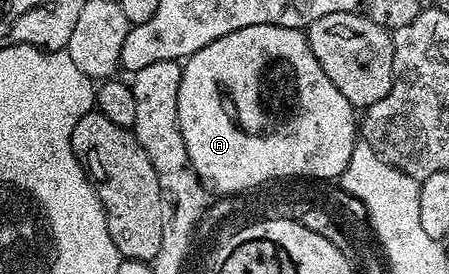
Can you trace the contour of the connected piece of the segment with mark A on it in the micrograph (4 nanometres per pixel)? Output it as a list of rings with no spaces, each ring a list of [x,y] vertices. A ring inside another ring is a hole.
[[[256,24],[248,28],[240,28],[236,32],[228,32],[228,36],[220,36],[220,40],[212,40],[200,52],[191,54],[185,59],[180,80],[180,96],[178,97],[178,115],[180,116],[180,132],[184,136],[184,148],[188,148],[190,167],[198,174],[207,191],[220,196],[223,190],[235,190],[237,186],[250,186],[250,182],[259,182],[261,178],[270,178],[270,174],[329,174],[332,180],[341,179],[344,168],[348,168],[348,156],[352,156],[352,148],[356,141],[356,110],[350,105],[343,93],[324,74],[309,46],[307,35],[301,30],[280,28],[268,24]]]

